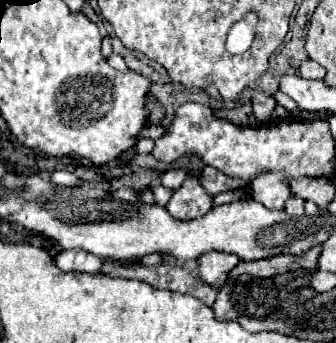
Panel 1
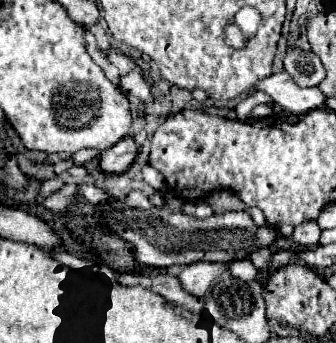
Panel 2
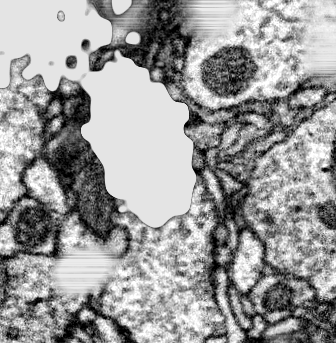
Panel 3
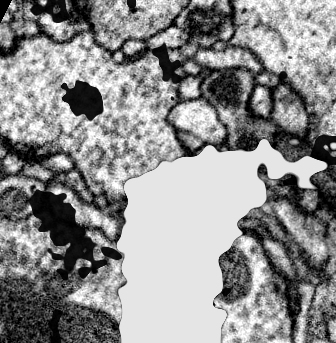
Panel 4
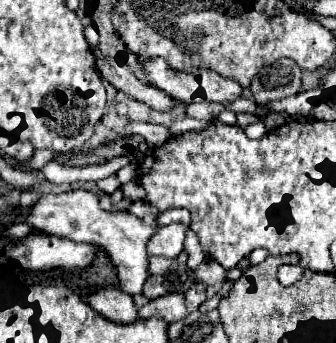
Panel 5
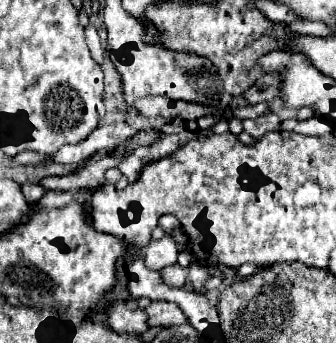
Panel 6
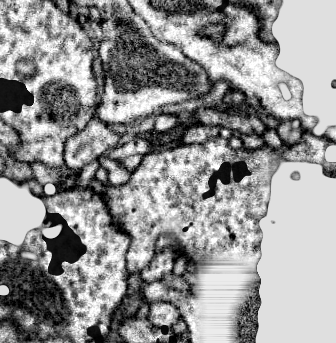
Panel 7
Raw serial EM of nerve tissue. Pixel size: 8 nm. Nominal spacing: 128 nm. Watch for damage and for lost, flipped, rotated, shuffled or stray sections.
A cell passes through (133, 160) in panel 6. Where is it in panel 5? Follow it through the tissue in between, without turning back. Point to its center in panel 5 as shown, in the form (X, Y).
(55, 174)

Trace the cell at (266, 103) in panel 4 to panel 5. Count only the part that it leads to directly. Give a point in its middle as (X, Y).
(78, 215)

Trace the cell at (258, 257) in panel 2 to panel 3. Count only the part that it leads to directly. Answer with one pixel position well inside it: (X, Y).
(117, 245)

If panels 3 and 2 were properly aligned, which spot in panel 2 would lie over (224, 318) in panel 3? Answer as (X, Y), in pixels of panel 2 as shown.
(315, 118)

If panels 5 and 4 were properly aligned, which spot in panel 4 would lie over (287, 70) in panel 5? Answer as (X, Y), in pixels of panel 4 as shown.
(14, 201)

